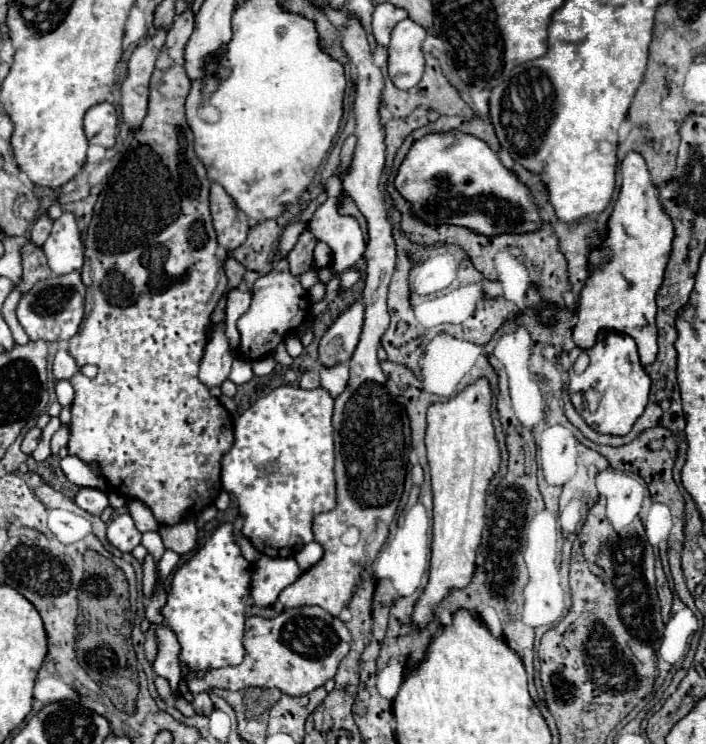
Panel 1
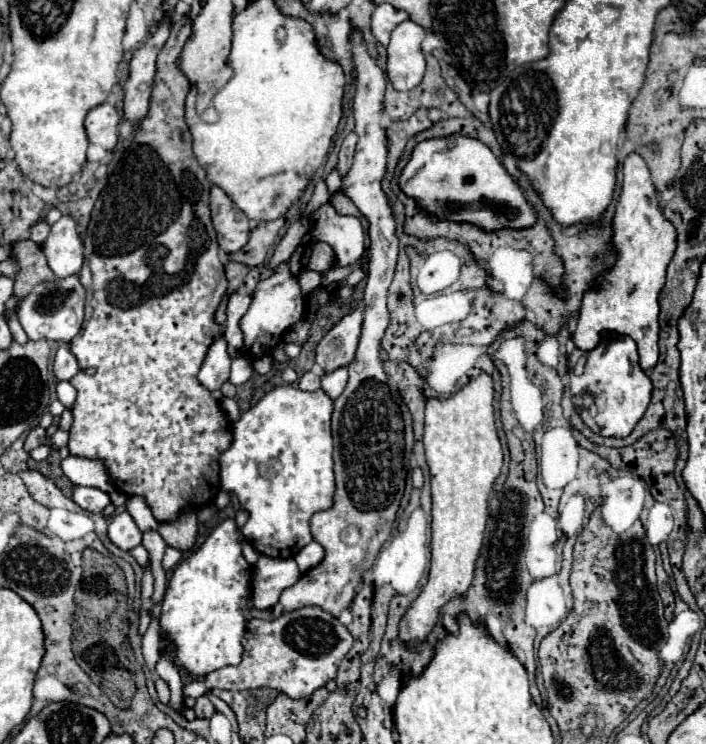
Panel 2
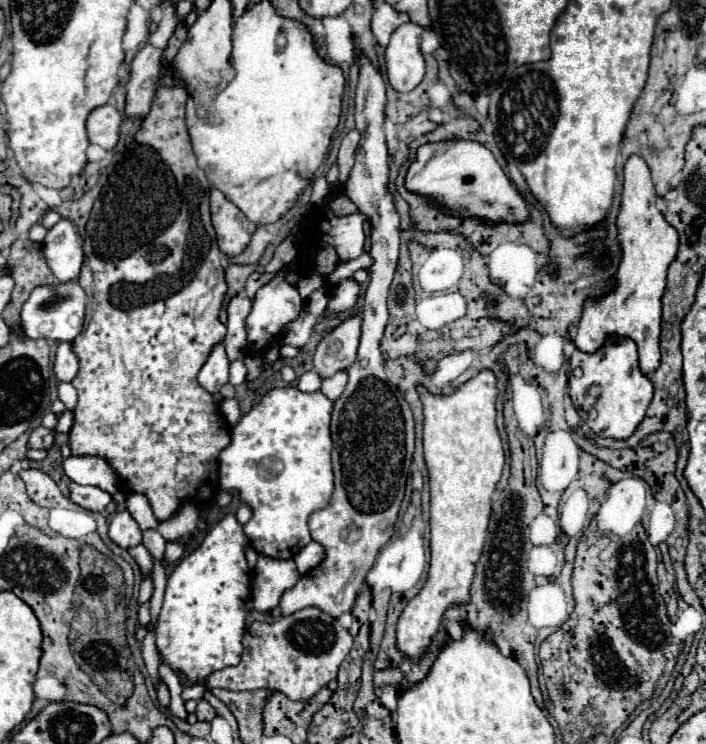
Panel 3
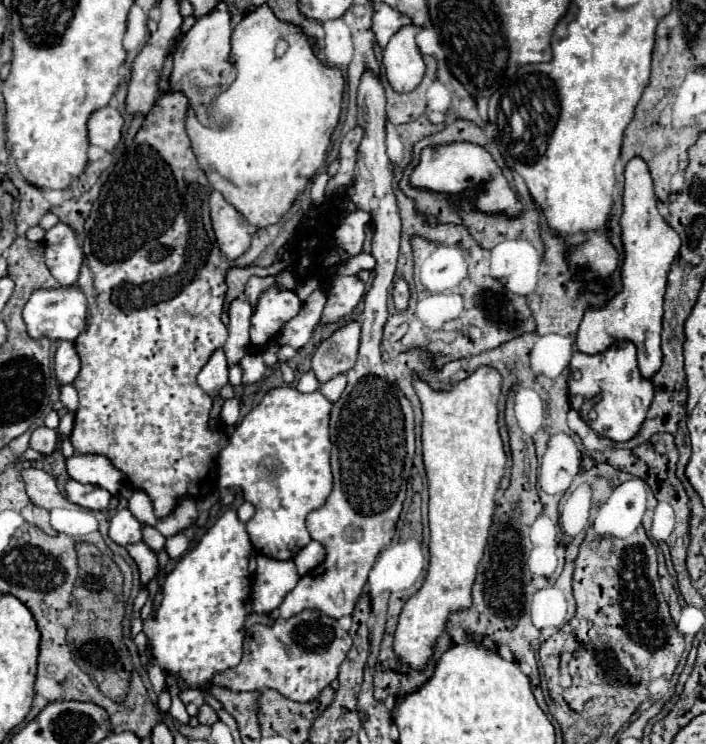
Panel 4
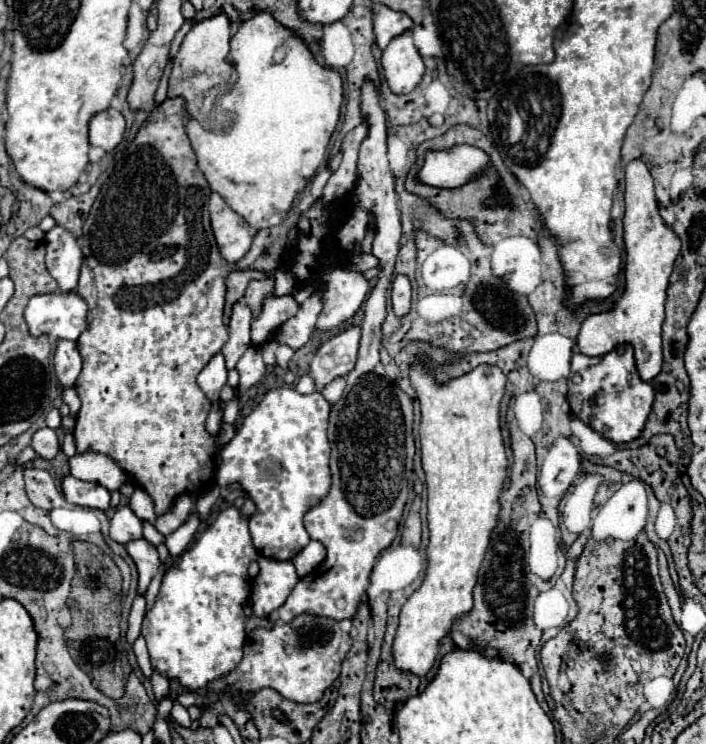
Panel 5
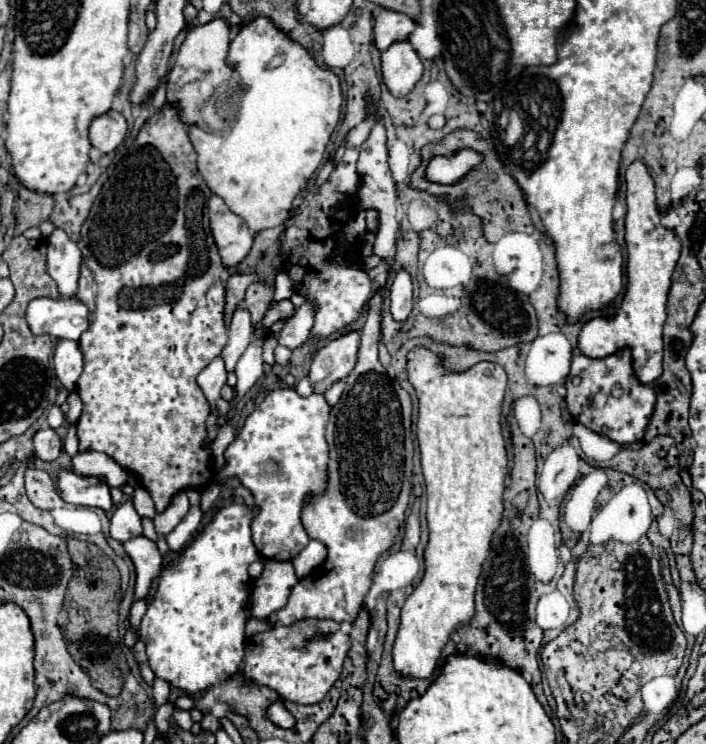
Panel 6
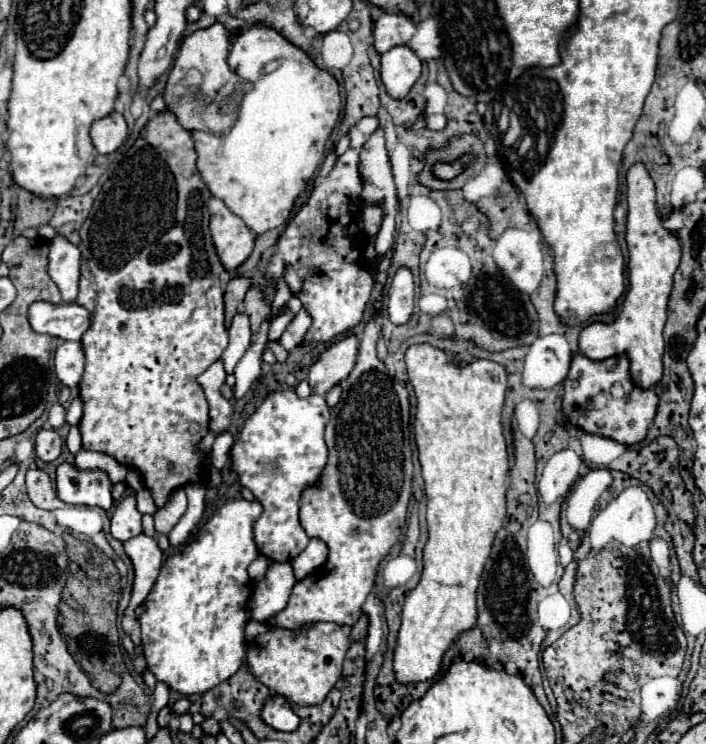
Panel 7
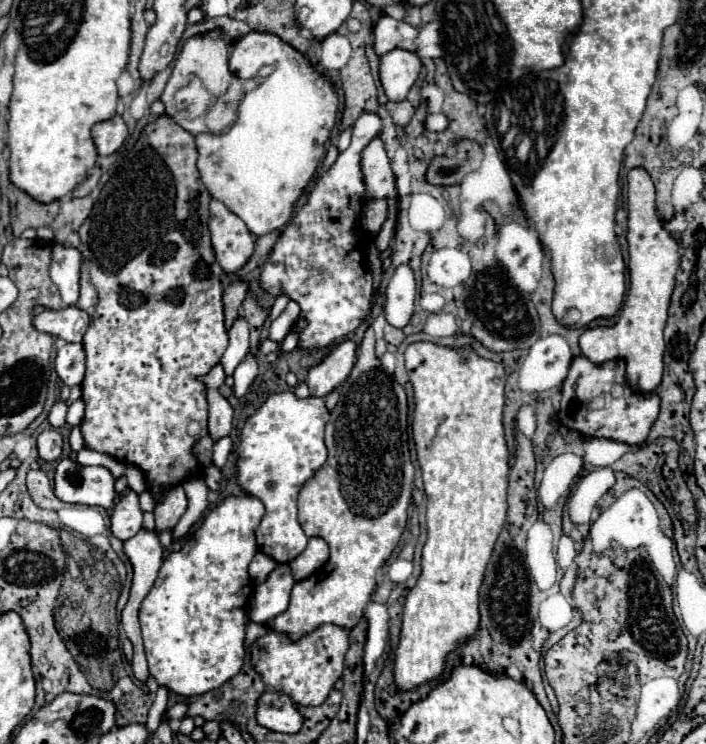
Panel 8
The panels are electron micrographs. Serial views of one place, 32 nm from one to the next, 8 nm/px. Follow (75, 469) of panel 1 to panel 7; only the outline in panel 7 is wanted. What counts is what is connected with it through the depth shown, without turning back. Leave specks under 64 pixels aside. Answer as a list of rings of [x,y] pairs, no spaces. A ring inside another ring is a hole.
[[[80,450],[76,456],[74,456],[74,466],[78,470],[100,470],[100,472],[106,472],[110,476],[110,482],[112,484],[118,484],[118,482],[124,482],[124,476],[126,476],[126,466],[118,464],[112,456],[108,454],[102,454],[102,452],[92,452],[92,450]]]

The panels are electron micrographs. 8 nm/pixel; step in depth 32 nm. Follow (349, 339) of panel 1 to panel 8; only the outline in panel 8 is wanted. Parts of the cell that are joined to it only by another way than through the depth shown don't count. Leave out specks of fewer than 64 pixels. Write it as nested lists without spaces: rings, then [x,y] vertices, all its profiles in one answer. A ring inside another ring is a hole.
[[[342,340],[340,344],[332,346],[320,364],[310,368],[306,384],[312,396],[324,396],[332,392],[348,378],[356,362],[356,348],[358,346],[354,340]]]

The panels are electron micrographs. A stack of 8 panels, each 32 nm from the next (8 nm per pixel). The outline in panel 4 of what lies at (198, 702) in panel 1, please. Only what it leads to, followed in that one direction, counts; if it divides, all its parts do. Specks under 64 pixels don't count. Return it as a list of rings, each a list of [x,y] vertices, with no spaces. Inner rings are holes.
[[[206,702],[198,708],[198,722],[202,722],[202,724],[214,724],[218,720],[218,716],[216,716],[216,712],[212,710],[212,706],[208,706]]]

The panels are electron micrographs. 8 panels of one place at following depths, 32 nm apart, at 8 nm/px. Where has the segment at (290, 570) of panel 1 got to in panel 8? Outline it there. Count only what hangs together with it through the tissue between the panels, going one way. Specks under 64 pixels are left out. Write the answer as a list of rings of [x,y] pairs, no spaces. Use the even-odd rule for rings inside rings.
[[[276,564],[270,576],[256,586],[250,620],[258,624],[268,624],[272,618],[282,614],[288,608],[290,592],[294,586],[294,578],[288,564]]]

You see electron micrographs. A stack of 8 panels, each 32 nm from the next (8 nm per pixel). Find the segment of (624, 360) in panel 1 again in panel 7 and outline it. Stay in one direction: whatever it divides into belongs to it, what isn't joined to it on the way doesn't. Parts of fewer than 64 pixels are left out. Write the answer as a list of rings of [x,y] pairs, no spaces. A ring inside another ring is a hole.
[[[576,354],[572,358],[570,374],[564,380],[564,390],[562,414],[566,416],[568,424],[598,436],[606,436],[620,444],[642,442],[658,406],[658,396],[654,390],[638,388],[638,384],[634,384],[634,378],[630,376],[630,360],[626,354],[606,360],[590,360],[584,354]],[[614,384],[622,384],[622,398],[612,396],[610,390]]]

